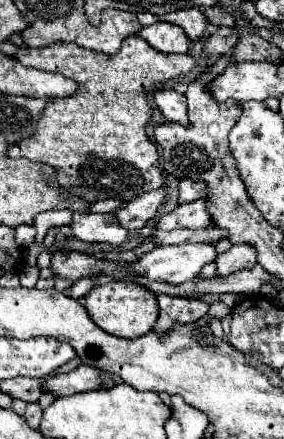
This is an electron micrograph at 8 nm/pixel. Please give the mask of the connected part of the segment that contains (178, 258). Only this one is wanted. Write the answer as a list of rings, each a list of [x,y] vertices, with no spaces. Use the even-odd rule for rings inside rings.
[[[180,244],[180,246],[156,246],[140,260],[130,264],[130,270],[140,276],[148,276],[156,282],[182,284],[200,274],[200,270],[214,262],[218,256],[216,246],[202,244]]]

